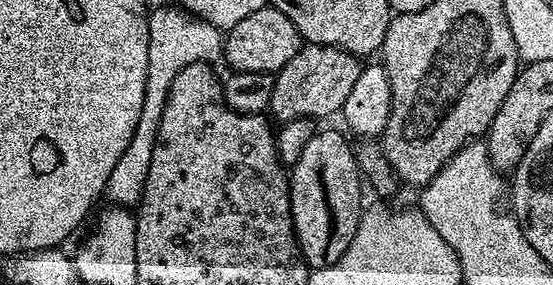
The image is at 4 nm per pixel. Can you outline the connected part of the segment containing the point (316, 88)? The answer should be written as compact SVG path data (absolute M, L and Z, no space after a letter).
M300 45L297 56L275 74L270 117L282 124L298 118L320 120L330 114L338 115L363 68L364 63L356 55L336 46Z

